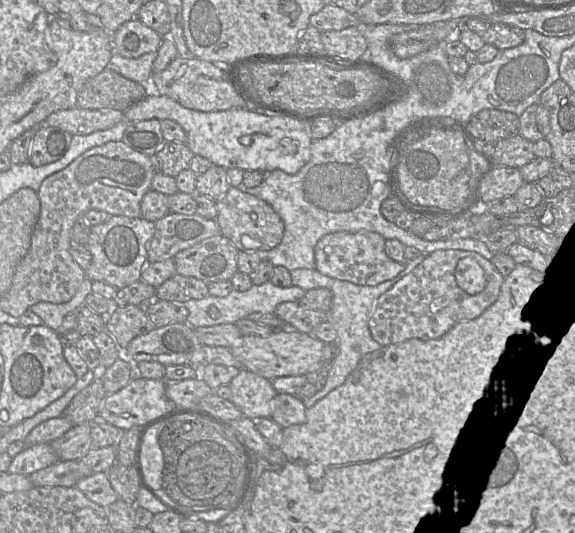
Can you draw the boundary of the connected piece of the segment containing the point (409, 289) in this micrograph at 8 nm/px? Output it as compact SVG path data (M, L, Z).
M436 250L380 296L369 317L372 337L383 347L410 339L430 340L460 322L479 317L497 299L505 277L474 251Z

